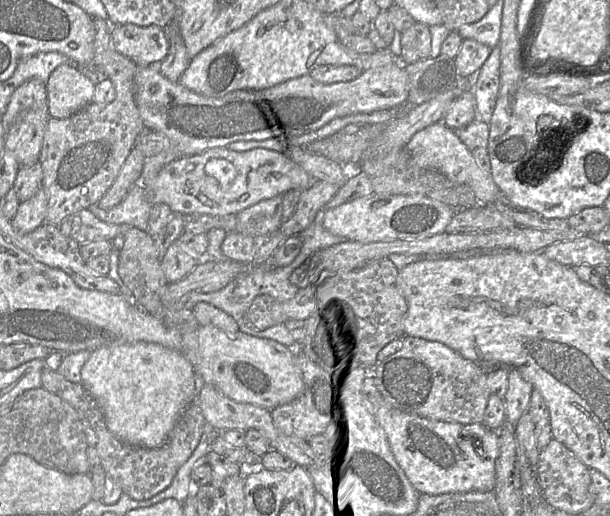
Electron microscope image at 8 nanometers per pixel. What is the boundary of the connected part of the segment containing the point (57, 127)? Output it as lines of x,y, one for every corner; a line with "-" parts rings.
93,18
93,21
95,27
93,68
102,77
112,81
115,87
115,98
107,104
92,101
69,117
61,119
49,117
47,120
39,157
43,172
42,188
47,196
44,222
56,226
68,215
97,204
115,180
138,135
143,130
143,121
135,102
136,65
114,49
110,36
111,24
108,20

